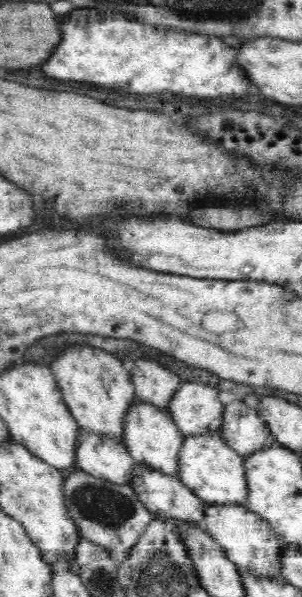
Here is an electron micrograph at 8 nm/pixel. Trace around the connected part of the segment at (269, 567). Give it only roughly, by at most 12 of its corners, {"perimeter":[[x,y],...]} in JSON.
{"perimeter":[[207,504],[203,526],[238,570],[281,578],[282,543],[245,505]]}

